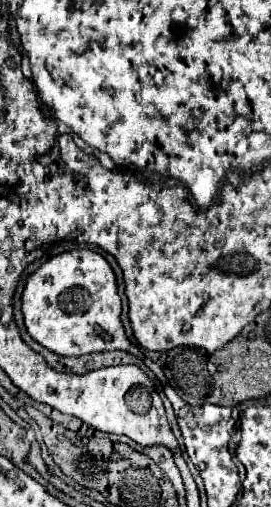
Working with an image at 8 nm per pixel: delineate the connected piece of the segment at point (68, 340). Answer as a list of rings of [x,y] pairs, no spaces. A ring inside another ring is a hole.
[[[72,250],[44,262],[24,286],[22,314],[28,334],[60,356],[80,356],[104,350],[142,354],[140,348],[128,340],[122,326],[122,302],[114,270],[106,258],[94,250]],[[96,326],[100,326],[102,334],[108,334],[108,340],[96,332]]]

